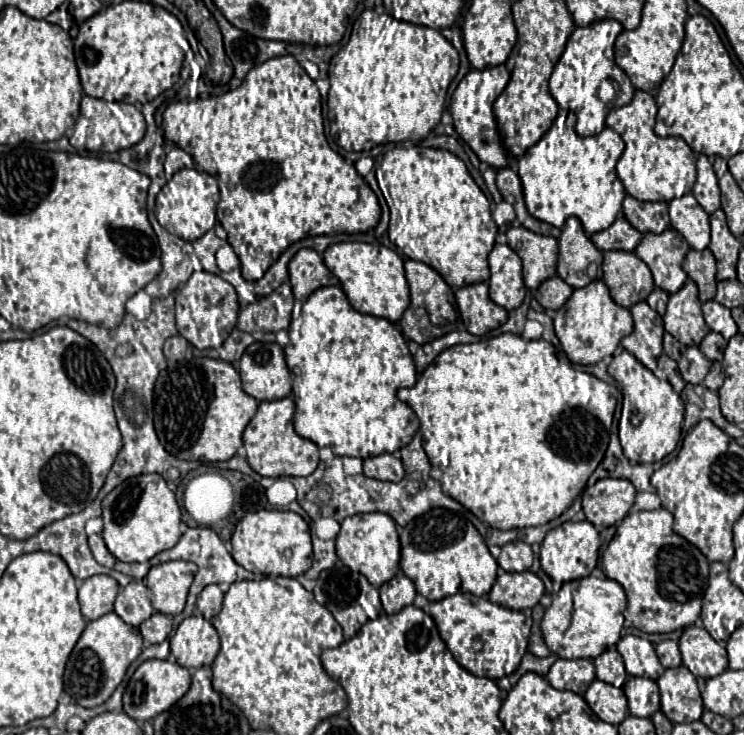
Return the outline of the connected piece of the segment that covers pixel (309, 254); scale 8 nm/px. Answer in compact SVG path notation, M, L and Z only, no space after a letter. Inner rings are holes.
M301 249L289 263L289 279L297 301L305 301L315 289L339 285L339 279L325 267L323 257L315 249Z

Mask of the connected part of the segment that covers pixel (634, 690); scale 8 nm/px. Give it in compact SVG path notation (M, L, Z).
M629 677L623 691L627 695L631 715L651 717L655 711L659 711L659 687L653 679Z

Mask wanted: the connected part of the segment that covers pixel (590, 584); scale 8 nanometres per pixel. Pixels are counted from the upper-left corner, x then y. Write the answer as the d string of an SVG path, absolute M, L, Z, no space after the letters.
M589 575L563 583L559 593L553 595L553 603L545 609L541 621L541 631L547 647L563 659L595 659L619 641L625 603L627 599L623 587L607 577L599 579Z

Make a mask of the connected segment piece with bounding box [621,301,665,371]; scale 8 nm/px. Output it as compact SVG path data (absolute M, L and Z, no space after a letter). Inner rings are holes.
M645 301L635 303L631 315L635 319L635 329L621 341L621 345L653 371L657 367L657 357L663 353L663 319Z

